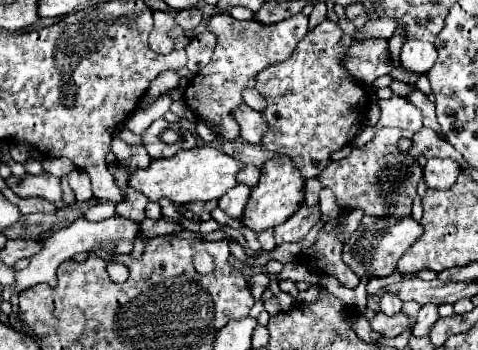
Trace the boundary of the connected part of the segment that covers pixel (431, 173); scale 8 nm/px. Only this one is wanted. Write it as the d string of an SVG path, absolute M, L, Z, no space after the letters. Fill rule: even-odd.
M431 157L423 167L423 181L429 189L451 189L459 173L459 165L451 159Z

